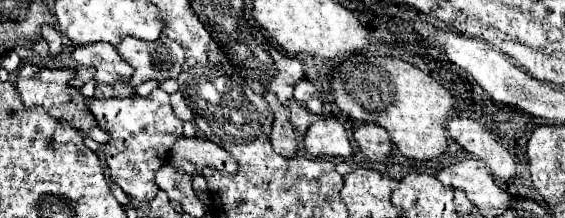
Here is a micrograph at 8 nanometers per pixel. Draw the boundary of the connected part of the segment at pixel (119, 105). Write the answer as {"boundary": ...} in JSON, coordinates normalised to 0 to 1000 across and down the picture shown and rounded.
{"boundary":[[[278,404],[264,440],[235,431],[218,459],[154,450],[150,477],[179,596],[196,624],[186,661],[186,752],[193,771],[193,817],[235,917],[267,927],[281,872],[274,844],[274,789],[296,743],[299,679],[324,615],[324,560],[310,532],[299,477],[299,431]]]}

